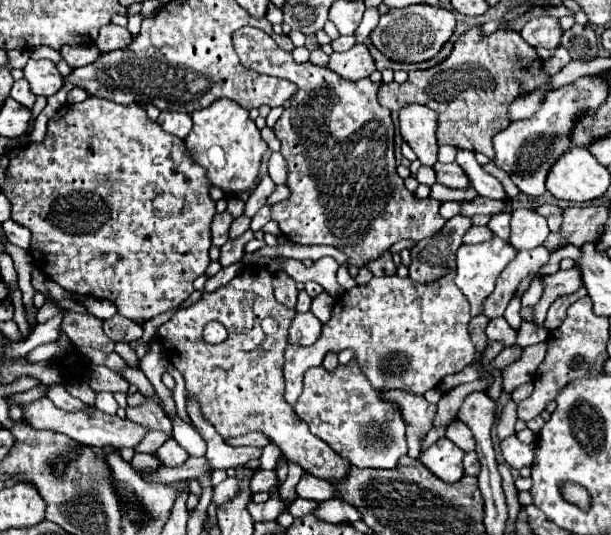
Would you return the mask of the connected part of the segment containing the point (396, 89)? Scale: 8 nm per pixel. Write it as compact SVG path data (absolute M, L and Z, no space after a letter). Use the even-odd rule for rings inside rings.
M481 25L471 27L465 31L453 45L451 55L441 61L439 65L425 69L425 71L409 71L409 79L405 83L381 83L377 99L383 107L389 111L397 113L403 105L409 103L421 103L437 111L437 141L439 145L453 145L457 149L467 149L467 151L479 151L493 159L493 147L491 139L495 133L503 131L509 127L509 117L507 117L507 105L519 97L521 93L529 93L537 85L545 83L549 77L541 73L541 59L537 57L535 49L529 47L519 33L515 31L495 31L491 35L481 33Z

